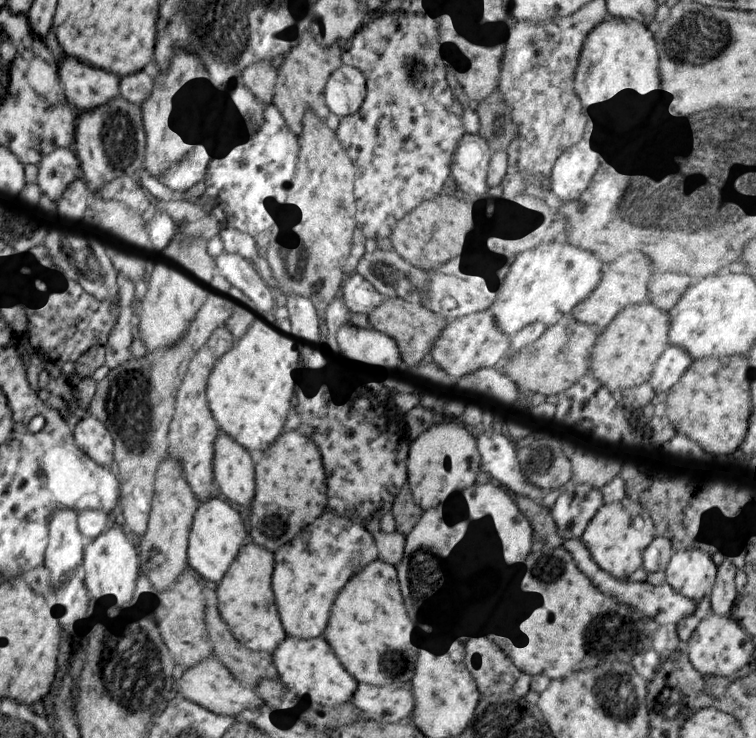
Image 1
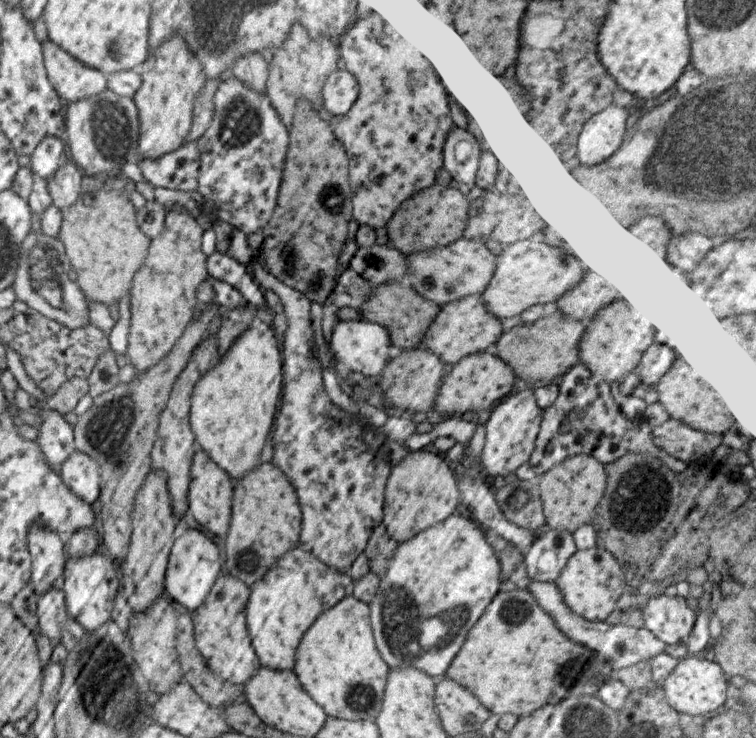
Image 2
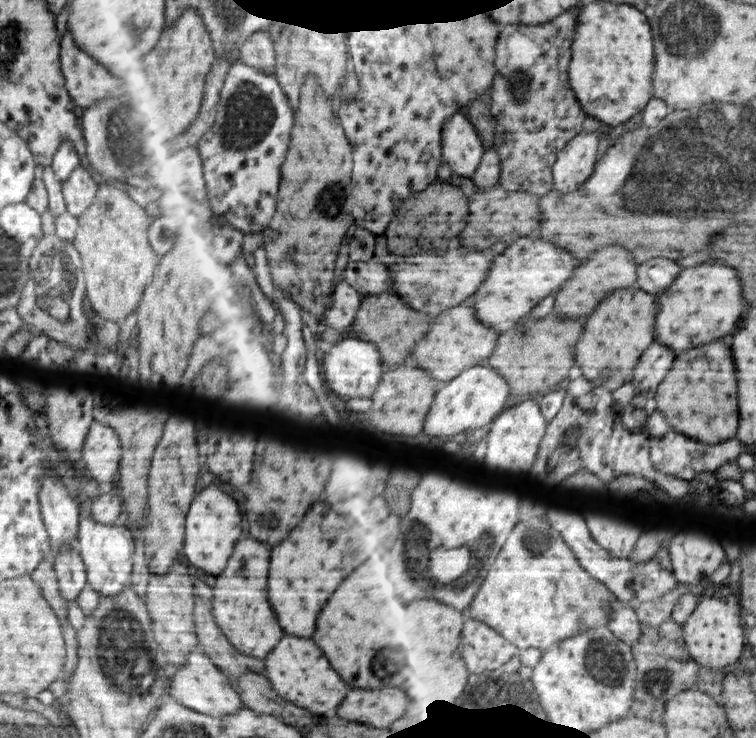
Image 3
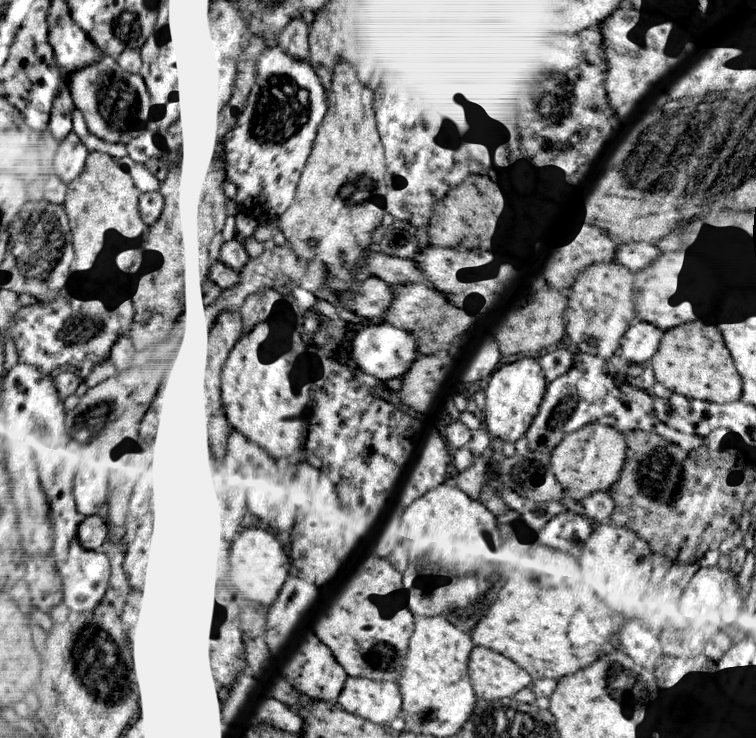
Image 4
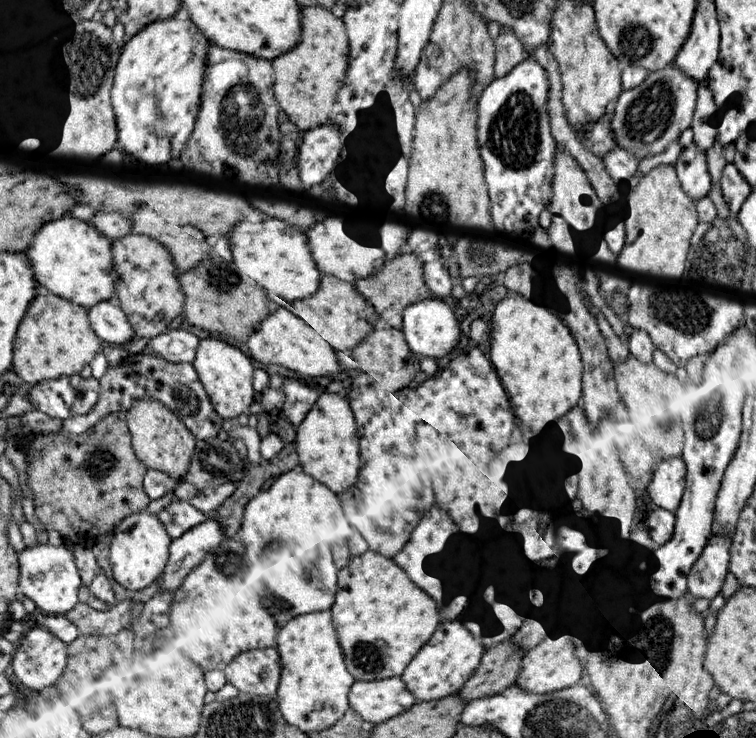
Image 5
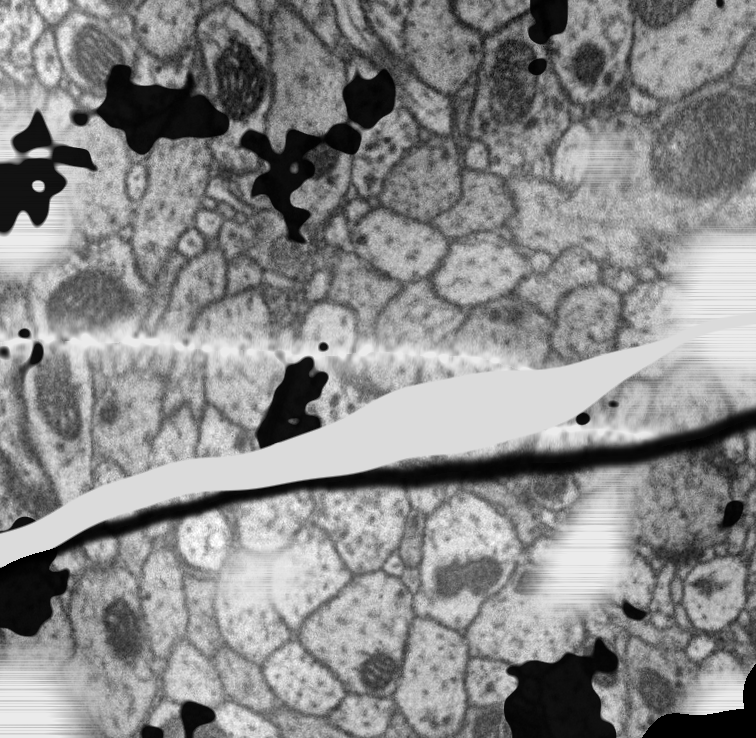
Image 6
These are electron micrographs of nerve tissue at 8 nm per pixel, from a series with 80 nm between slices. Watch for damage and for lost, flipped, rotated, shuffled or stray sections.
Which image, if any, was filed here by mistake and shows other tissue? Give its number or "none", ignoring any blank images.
none

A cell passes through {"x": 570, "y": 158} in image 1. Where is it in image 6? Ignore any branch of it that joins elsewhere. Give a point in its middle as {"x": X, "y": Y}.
{"x": 571, "y": 158}

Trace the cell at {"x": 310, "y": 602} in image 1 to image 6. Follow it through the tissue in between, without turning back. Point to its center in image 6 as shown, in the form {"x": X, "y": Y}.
{"x": 307, "y": 575}

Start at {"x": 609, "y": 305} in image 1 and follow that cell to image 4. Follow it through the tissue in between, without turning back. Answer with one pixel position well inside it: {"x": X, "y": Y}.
{"x": 586, "y": 245}

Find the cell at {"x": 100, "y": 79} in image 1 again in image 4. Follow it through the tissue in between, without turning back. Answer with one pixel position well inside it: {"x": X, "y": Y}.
{"x": 73, "y": 50}

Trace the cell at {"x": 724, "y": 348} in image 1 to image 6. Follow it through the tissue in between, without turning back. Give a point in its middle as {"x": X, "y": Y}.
{"x": 662, "y": 318}

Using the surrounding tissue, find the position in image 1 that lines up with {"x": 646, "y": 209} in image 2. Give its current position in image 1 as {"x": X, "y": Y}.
{"x": 619, "y": 247}

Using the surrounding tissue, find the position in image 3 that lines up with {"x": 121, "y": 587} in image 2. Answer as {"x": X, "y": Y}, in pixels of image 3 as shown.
{"x": 143, "y": 558}

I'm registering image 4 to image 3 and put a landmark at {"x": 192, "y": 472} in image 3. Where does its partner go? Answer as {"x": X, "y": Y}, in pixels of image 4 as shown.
{"x": 239, "y": 514}

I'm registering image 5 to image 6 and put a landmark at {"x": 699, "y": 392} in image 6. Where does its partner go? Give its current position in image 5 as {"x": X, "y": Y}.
{"x": 50, "y": 320}

